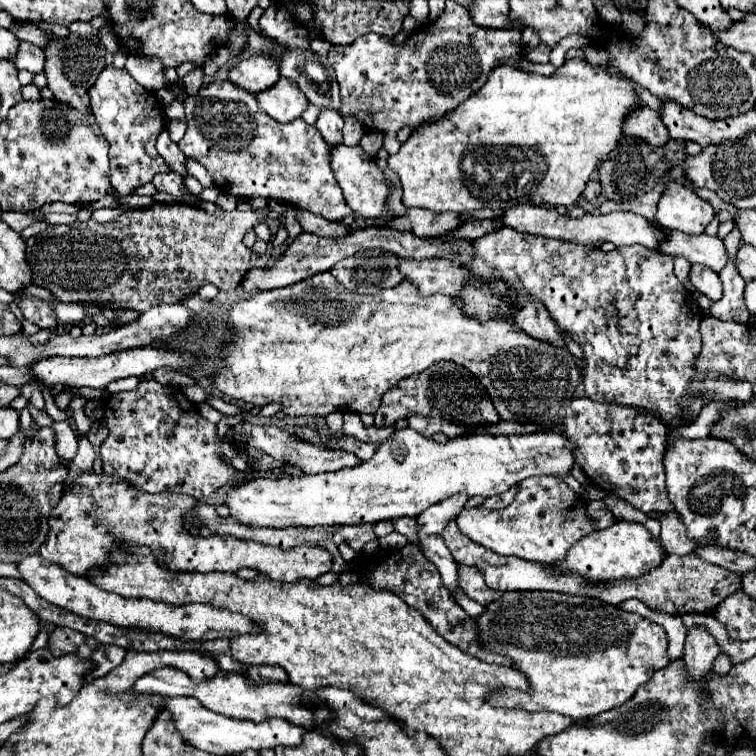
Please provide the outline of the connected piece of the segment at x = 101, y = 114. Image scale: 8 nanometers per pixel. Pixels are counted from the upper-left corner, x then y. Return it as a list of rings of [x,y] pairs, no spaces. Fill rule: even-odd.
[[[106,65],[90,89],[90,111],[98,121],[100,133],[110,143],[110,185],[118,195],[128,195],[136,187],[152,181],[158,173],[168,173],[168,165],[156,151],[156,135],[164,129],[162,107],[156,93],[138,85],[126,69]]]

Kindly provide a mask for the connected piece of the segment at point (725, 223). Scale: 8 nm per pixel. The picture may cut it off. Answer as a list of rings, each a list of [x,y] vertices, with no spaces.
[[[720,211],[718,217],[720,217],[720,229],[718,229],[717,236],[724,239],[734,229],[734,219],[732,219],[732,215],[728,211]]]

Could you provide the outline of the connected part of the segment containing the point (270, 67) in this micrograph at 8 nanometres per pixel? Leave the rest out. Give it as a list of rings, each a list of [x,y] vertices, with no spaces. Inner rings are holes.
[[[268,55],[248,57],[242,59],[236,67],[232,67],[228,77],[232,83],[240,85],[242,89],[260,93],[272,87],[272,83],[280,79],[280,65],[276,57],[268,57]]]

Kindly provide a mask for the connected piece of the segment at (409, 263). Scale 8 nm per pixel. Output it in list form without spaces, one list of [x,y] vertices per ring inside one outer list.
[[[400,259],[400,271],[422,295],[448,295],[456,297],[472,273],[446,259]]]

